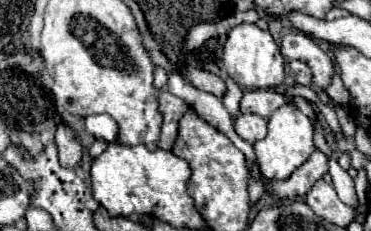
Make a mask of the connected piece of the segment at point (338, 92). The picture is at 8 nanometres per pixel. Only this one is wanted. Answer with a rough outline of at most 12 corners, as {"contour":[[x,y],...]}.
{"contour":[[338,73],[332,75],[326,87],[334,101],[348,103],[348,91]]}

